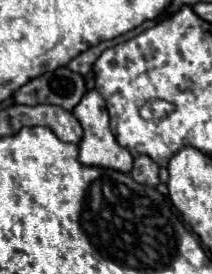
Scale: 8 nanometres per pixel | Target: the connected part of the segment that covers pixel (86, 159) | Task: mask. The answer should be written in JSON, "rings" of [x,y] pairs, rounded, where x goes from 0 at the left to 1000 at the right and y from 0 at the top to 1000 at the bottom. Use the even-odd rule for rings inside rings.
{"rings":[[[429,328],[392,350],[392,365],[344,394],[344,423],[382,445],[392,460],[392,511],[373,526],[373,584],[382,599],[410,606],[467,606],[467,613],[533,613],[561,628],[618,628],[627,613],[627,569],[608,562],[599,540],[561,533],[542,496],[524,489],[514,467],[514,409],[495,394],[495,365],[458,328]]]}

